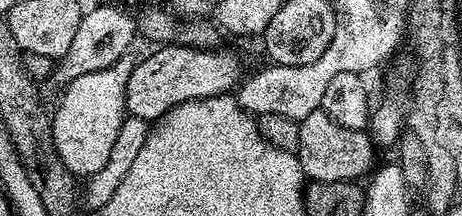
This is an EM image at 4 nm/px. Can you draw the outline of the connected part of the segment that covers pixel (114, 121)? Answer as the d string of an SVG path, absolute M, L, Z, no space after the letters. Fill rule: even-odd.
M127 51L113 66L75 78L60 93L59 104L50 119L52 140L60 160L76 177L88 178L103 168L111 154L122 120L127 116L127 80L141 59L140 53L136 52Z

